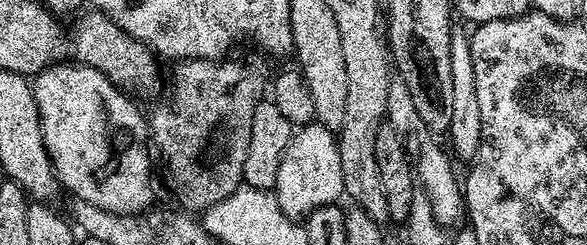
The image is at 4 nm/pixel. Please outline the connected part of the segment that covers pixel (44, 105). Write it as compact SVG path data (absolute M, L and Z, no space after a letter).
M50 65L35 74L31 82L44 146L52 157L52 167L61 186L69 189L73 198L106 210L120 209L120 204L125 203L125 196L120 193L120 175L104 173L110 157L108 129L136 125L138 119L146 119L145 114L132 106L133 98L127 92L117 89L109 77L89 65Z

